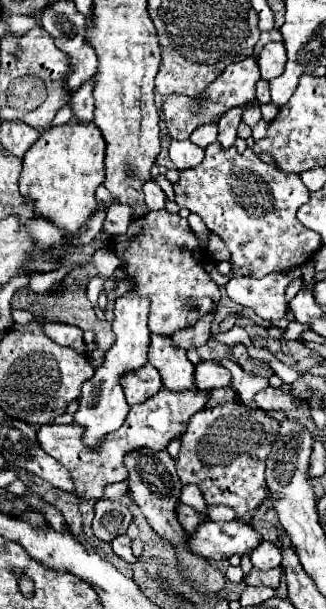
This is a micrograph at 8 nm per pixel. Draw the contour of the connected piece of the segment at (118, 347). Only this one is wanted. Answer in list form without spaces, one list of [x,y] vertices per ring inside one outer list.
[[[125,292],[123,296],[117,296],[115,300],[115,320],[113,320],[113,332],[117,336],[111,350],[105,354],[105,362],[101,368],[95,370],[95,376],[83,384],[81,398],[79,398],[79,412],[75,414],[75,424],[85,428],[85,444],[97,446],[99,440],[115,432],[123,420],[127,418],[129,404],[125,402],[123,388],[119,386],[119,378],[125,372],[137,370],[147,362],[147,350],[149,350],[149,328],[147,328],[147,314],[149,314],[149,298],[139,296],[135,292]]]

